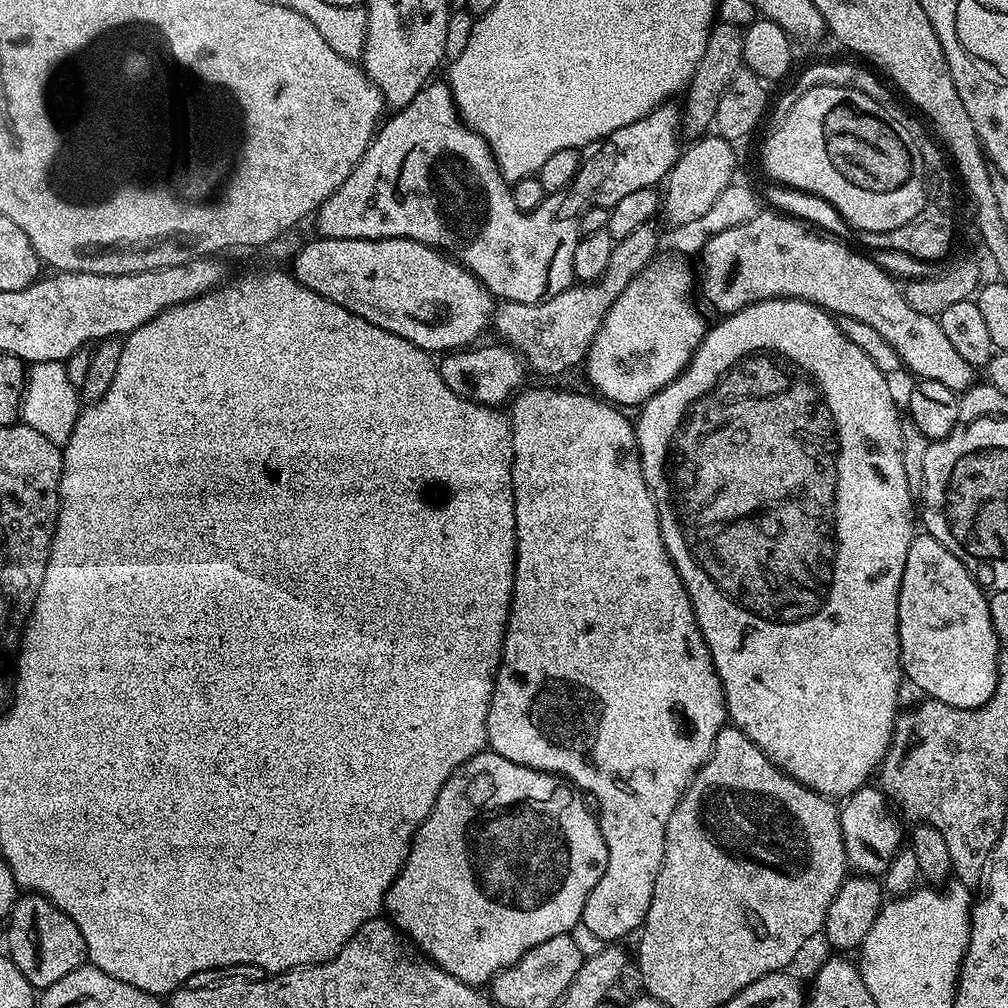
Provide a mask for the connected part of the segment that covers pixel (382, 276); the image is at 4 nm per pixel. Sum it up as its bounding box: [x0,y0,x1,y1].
[290,238,494,354]

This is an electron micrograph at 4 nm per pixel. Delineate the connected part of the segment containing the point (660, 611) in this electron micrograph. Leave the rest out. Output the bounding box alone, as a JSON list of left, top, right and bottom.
[486,386,728,942]

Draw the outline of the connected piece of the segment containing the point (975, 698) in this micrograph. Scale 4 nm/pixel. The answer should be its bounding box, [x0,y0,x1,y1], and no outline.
[898,534,1000,708]

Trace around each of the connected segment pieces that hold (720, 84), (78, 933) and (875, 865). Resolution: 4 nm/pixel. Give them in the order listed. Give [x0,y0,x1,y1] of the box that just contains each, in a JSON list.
[[682,23,744,138],[7,895,88,989],[840,786,902,876]]

